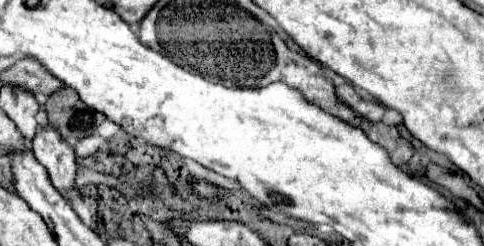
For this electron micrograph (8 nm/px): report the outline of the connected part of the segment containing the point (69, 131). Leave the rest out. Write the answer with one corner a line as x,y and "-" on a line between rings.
72,88
56,90
44,104
44,110
48,114
50,126
66,142
70,142
70,138
74,140
96,134
96,112
86,108

